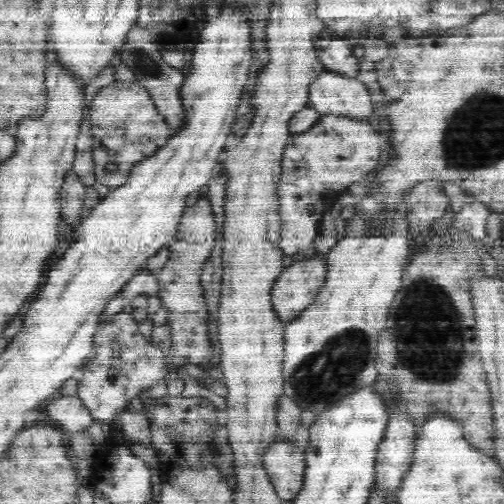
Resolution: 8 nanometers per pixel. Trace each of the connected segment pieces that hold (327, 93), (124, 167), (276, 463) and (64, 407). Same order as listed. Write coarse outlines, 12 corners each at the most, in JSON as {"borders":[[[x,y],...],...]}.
{"borders":[[[326,70],[310,84],[323,115],[368,122],[374,110],[361,81]],[[141,82],[90,104],[98,184],[126,184],[173,132]],[[280,438],[265,454],[265,469],[284,502],[305,479],[305,453]],[[77,395],[52,399],[42,418],[66,434],[93,419]]]}

